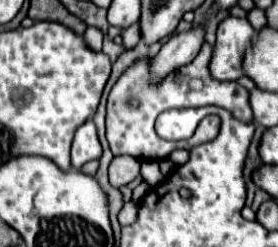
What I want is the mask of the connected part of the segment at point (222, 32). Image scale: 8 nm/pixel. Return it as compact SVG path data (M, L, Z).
M227 17L217 27L215 53L211 57L211 75L217 81L237 81L243 77L243 57L249 47L255 29L247 19Z

